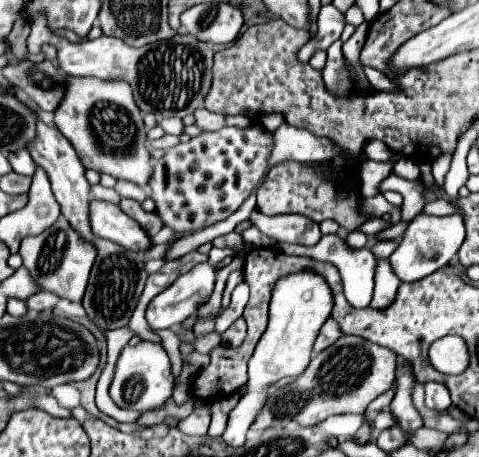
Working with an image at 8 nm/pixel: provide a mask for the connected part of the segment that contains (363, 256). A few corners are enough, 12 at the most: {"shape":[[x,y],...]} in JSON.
{"shape":[[338,234],[316,246],[281,243],[284,254],[332,262],[354,308],[372,302],[376,258]]}

